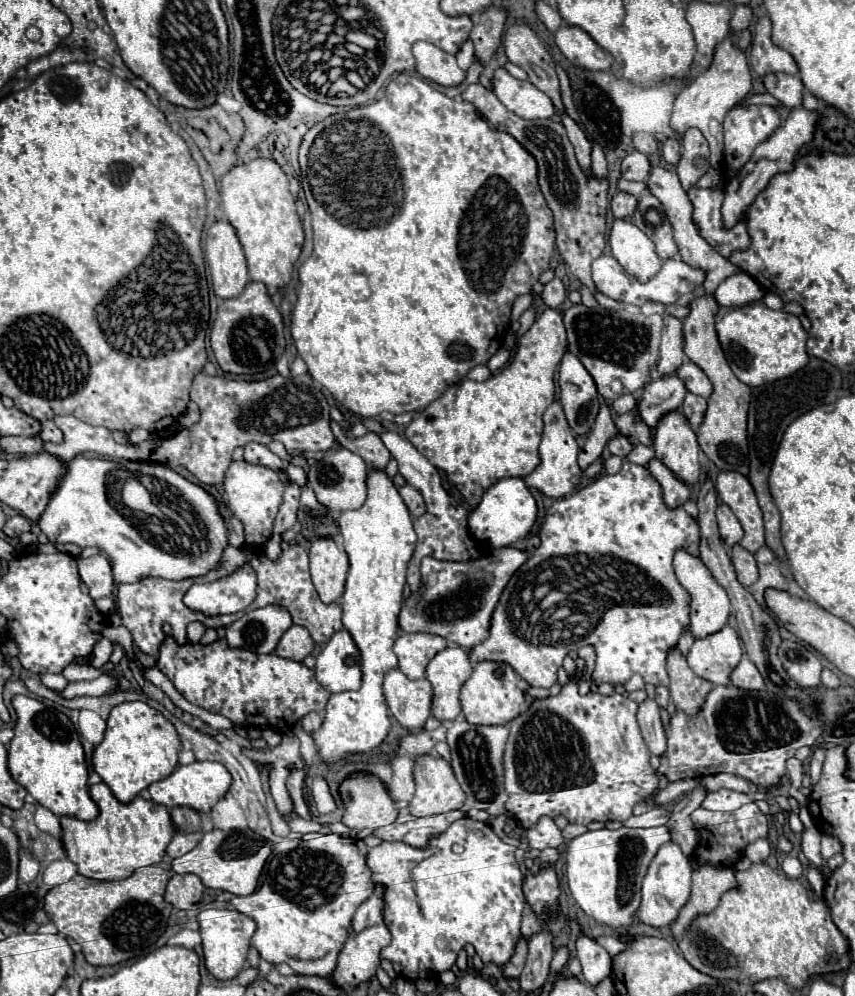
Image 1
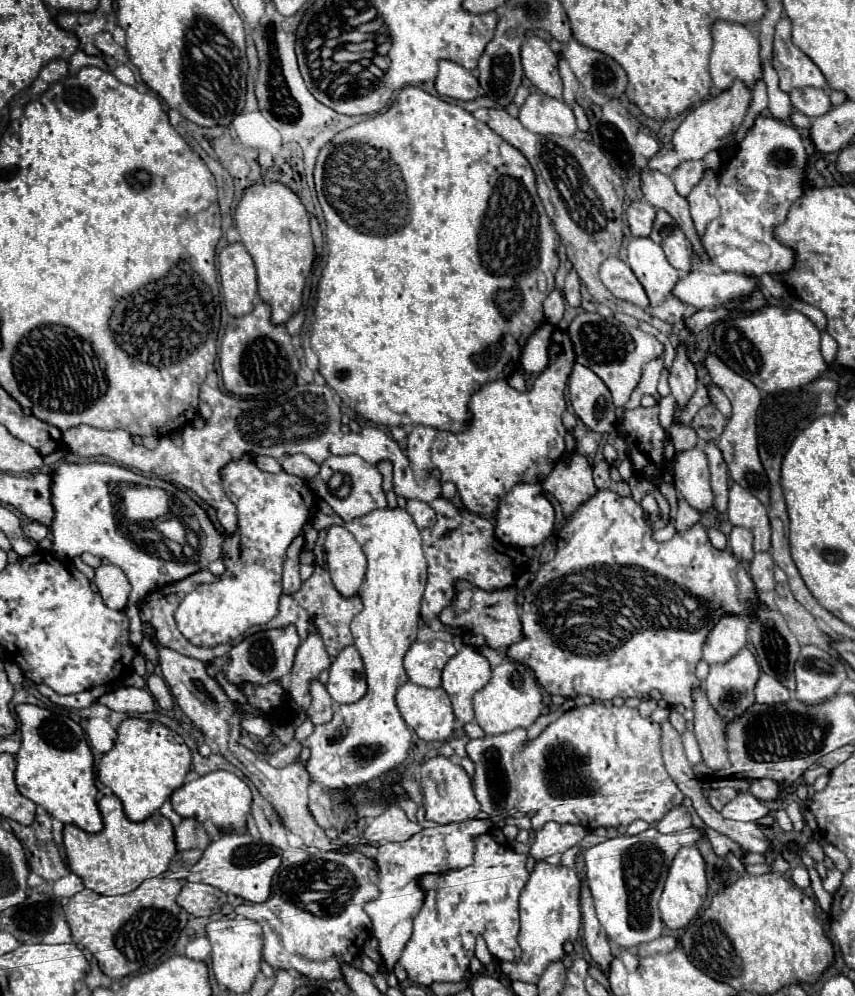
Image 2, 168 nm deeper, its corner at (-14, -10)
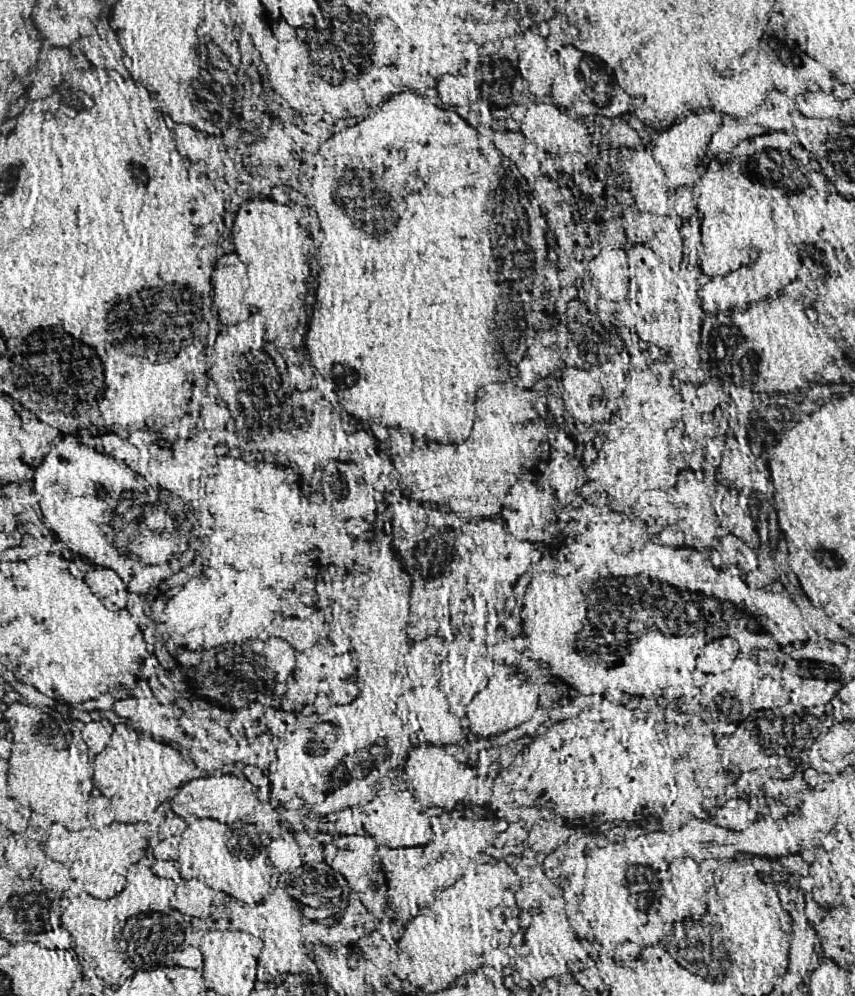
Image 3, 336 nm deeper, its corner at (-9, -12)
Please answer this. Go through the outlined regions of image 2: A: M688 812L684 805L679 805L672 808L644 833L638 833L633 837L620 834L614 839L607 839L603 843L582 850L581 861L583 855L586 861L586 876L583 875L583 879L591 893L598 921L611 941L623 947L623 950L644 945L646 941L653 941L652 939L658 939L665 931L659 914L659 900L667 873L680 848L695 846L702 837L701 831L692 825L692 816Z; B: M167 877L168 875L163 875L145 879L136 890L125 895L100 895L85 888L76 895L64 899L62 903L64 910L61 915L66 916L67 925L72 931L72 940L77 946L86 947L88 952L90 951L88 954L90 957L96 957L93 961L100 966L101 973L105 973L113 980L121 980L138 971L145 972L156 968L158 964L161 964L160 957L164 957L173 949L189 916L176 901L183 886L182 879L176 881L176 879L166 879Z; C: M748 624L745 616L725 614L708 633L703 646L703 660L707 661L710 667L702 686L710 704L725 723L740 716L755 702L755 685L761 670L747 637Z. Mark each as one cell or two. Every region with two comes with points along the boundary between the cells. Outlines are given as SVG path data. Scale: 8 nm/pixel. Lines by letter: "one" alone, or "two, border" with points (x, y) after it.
A: two, border (652, 826), (663, 833), (674, 832), (688, 826), (693, 826)
B: one
C: two, border (749, 645), (744, 645), (727, 660), (710, 665)

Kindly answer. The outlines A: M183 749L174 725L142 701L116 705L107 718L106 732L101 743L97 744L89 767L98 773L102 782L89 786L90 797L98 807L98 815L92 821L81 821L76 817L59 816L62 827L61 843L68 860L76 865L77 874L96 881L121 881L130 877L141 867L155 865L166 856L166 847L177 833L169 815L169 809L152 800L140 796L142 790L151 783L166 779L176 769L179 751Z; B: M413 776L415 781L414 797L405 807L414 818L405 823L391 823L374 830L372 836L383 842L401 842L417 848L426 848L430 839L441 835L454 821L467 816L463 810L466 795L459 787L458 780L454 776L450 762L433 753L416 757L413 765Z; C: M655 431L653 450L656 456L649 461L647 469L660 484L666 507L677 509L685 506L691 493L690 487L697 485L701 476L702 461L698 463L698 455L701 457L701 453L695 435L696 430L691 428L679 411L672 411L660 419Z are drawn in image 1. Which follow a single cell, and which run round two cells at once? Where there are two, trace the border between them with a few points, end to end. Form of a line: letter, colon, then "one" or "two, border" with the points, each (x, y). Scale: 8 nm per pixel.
A: two, border (102, 782), (121, 802), (128, 802), (135, 796), (139, 796)
B: two, border (462, 810), (455, 809), (414, 818)
C: two, border (654, 458), (658, 458), (689, 487)

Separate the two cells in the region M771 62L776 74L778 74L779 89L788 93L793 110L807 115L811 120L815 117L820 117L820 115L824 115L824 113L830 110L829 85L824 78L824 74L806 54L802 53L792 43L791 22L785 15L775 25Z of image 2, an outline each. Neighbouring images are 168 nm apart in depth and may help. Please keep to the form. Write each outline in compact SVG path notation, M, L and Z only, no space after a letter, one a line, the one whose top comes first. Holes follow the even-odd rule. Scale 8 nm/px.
M785 15L775 25L771 62L778 74L780 90L788 93L792 89L812 87L829 91L822 71L792 43L791 22Z
M805 87L801 89L792 89L788 92L793 110L807 115L811 120L815 117L824 115L831 108L828 91Z

